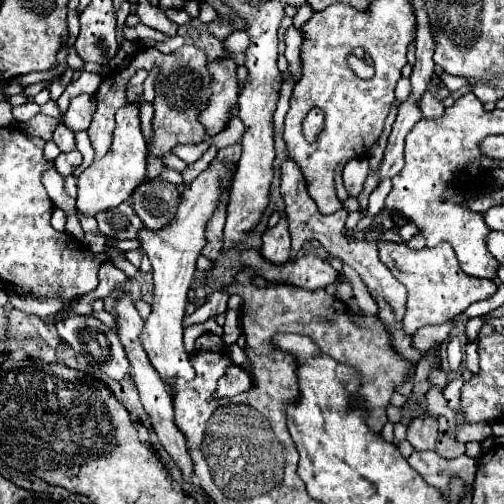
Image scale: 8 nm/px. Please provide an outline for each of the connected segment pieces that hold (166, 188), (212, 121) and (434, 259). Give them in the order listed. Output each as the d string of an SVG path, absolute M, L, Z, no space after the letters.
M156 178L144 182L132 194L132 206L148 230L160 230L176 216L180 204L178 186Z
M224 52L224 58L218 58L208 64L210 74L214 76L212 82L212 96L210 104L204 112L200 112L200 122L206 126L208 134L218 134L224 130L224 124L230 118L230 108L236 106L238 98L238 80L236 80L236 64Z
M382 240L378 244L380 260L388 266L388 270L396 276L398 282L402 282L408 290L408 302L406 302L406 314L404 314L404 332L412 336L418 328L426 324L444 324L446 320L454 318L462 310L466 310L472 302L486 300L496 292L496 284L486 278L468 278L456 262L456 254L448 242L442 242L434 248L422 248L412 250L406 246L406 242L386 242Z

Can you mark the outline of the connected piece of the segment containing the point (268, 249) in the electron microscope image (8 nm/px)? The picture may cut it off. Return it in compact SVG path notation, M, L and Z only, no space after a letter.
M282 214L280 222L274 228L268 228L262 236L262 254L266 260L276 262L276 264L284 264L288 262L290 256L290 232L288 232L288 218L286 214Z

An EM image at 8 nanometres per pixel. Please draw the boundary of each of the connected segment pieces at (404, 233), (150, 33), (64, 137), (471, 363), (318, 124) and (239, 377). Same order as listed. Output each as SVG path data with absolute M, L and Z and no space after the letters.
M406 222L406 224L396 224L394 228L390 228L392 232L396 232L402 240L410 240L416 232L418 232L418 228L416 226L412 226L412 222Z
M138 24L138 26L134 26L134 28L124 26L124 38L126 38L126 40L158 40L158 42L168 40L166 34L162 34L162 32L154 30L154 28L148 28L148 26L144 26L144 24Z
M58 122L52 140L56 142L56 146L58 146L62 152L70 152L70 150L76 148L76 146L74 146L74 134L72 134L72 130L66 128L62 122Z
M478 338L470 340L466 346L466 368L474 374L480 370L478 368Z
M314 108L312 114L308 114L304 120L304 136L312 142L322 132L322 128L324 128L324 114Z
M236 366L228 368L226 376L220 378L218 382L218 388L216 388L216 398L230 398L230 396L236 396L236 394L242 394L250 388L248 384L248 374Z

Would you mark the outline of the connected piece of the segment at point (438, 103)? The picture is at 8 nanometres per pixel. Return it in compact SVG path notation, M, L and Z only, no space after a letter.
M426 90L426 94L418 100L418 106L420 106L420 112L424 114L424 118L440 118L440 114L444 114L446 106L442 100L438 100L432 92Z

